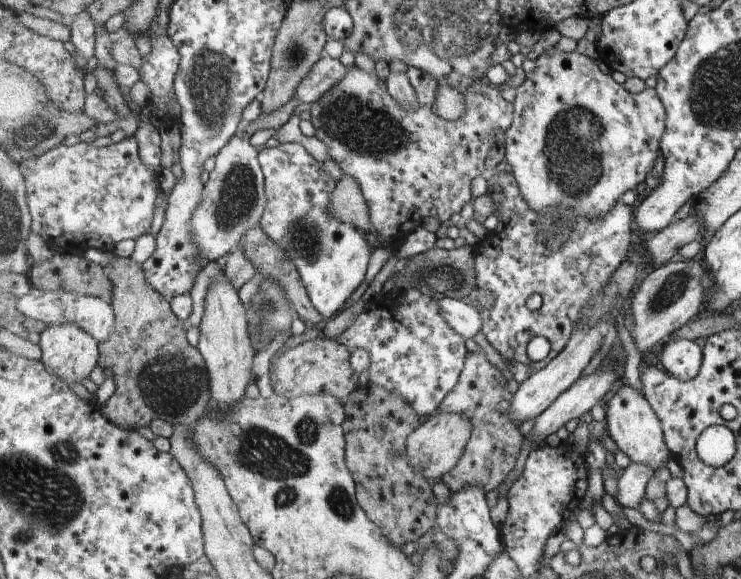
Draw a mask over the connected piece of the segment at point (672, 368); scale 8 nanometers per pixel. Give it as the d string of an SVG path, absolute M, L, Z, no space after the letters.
M673 337L658 356L659 364L675 378L690 381L700 373L703 351L703 343Z

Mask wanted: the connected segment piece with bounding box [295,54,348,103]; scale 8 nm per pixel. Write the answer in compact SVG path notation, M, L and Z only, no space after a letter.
M325 54L300 82L295 97L299 97L303 102L317 102L346 77L347 71L341 60Z

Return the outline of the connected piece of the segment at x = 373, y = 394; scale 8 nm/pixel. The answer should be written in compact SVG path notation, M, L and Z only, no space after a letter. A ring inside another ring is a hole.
M369 382L358 387L349 396L344 405L347 417L344 420L346 438L346 463L356 479L357 498L363 510L377 526L381 526L381 494L383 494L383 532L390 541L399 546L408 542L417 542L423 534L435 529L438 525L438 513L441 507L437 503L433 481L420 473L408 458L408 438L416 428L419 428L424 418L405 398L381 385Z

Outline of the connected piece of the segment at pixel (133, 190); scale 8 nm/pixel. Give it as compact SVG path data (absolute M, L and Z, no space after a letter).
M133 136L103 148L91 146L84 141L70 146L60 144L40 156L25 159L20 163L20 167L26 178L32 232L44 240L53 240L61 246L83 242L83 248L110 251L115 244L127 238L136 241L151 228L157 204L157 172L143 166L139 156L139 144Z

